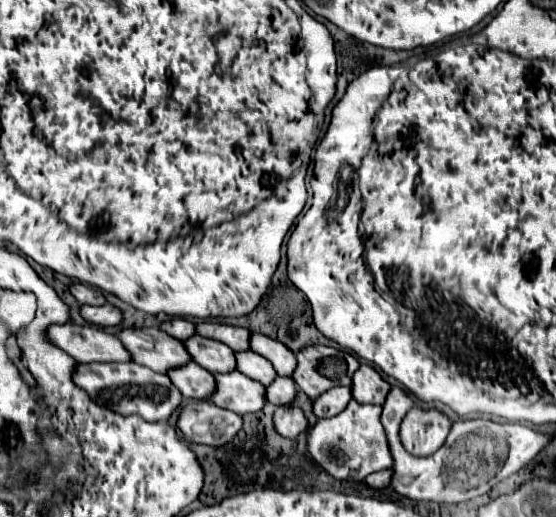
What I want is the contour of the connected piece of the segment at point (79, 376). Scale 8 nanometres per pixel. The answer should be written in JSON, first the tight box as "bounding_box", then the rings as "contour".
{"bounding_box":[72,362,182,422],"contour":[[[136,362],[76,364],[72,372],[72,380],[78,388],[86,390],[90,400],[94,400],[98,406],[106,406],[106,408],[110,406],[112,412],[118,412],[122,416],[138,414],[146,422],[166,422],[182,400],[182,394],[166,374],[152,372],[150,368],[140,366]]]}

